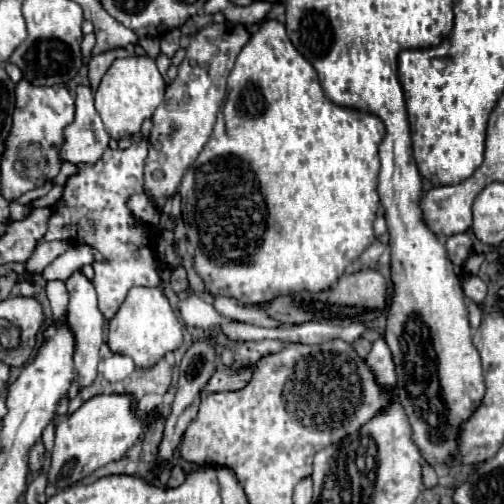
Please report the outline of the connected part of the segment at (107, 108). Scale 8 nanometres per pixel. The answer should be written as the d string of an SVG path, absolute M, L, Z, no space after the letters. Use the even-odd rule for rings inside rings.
M129 56L123 60L115 60L103 76L95 92L95 110L99 112L105 130L111 134L111 138L121 140L141 130L143 120L151 118L155 108L163 102L163 94L165 80L157 70L155 60L149 56Z

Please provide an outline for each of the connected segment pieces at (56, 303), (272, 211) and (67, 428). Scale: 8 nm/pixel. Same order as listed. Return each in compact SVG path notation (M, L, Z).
M59 280L49 282L47 296L53 310L53 326L63 326L63 320L67 318L67 304L69 304L69 294L67 294L65 284Z
M277 20L263 22L259 30L243 46L241 54L237 56L235 68L227 80L227 100L223 106L223 120L225 120L225 134L217 136L217 142L215 142L215 136L209 138L197 162L185 172L181 188L179 188L179 194L183 198L183 216L189 218L189 220L183 220L187 228L187 238L195 248L195 270L203 278L205 290L209 294L233 296L245 304L257 304L257 302L267 302L269 298L275 298L277 294L289 294L297 290L321 292L321 290L331 288L337 282L337 278L345 272L347 264L357 260L367 250L367 246L375 240L373 220L379 208L377 150L385 136L385 124L381 122L379 116L371 112L337 106L331 100L327 100L319 84L315 68L297 52L297 48L291 44L285 32L285 26Z
M99 394L89 398L77 412L61 420L57 426L49 484L55 484L57 490L65 490L91 476L95 470L125 458L157 418L157 410L143 416L137 414L137 400L131 394Z

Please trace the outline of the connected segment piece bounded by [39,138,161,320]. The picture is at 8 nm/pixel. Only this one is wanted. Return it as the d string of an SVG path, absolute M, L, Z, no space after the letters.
M139 138L129 148L107 148L99 162L77 164L77 174L67 178L63 196L51 206L49 226L41 242L65 240L69 244L87 244L99 250L107 262L93 262L95 278L93 286L99 298L99 310L105 320L111 320L119 310L119 304L133 286L159 286L159 252L155 244L155 232L141 224L127 202L133 194L143 192L143 168L149 152L149 140Z

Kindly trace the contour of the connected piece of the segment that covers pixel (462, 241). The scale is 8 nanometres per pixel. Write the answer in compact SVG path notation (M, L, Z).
M453 234L445 240L445 246L447 246L447 254L451 258L453 264L463 264L467 260L467 256L473 252L473 244L471 244L471 238L469 234Z

